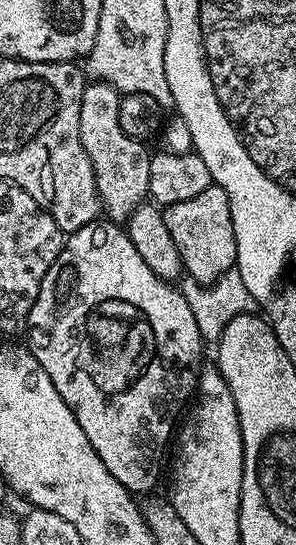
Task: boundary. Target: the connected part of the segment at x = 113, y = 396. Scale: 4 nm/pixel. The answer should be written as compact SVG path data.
M97 221L82 225L65 238L54 265L42 277L42 289L38 289L28 322L40 331L27 332L27 346L54 381L62 401L70 405L82 433L86 433L86 441L94 445L94 453L102 457L106 469L127 491L150 490L160 479L164 446L168 438L169 443L173 438L174 424L193 398L196 378L202 370L200 354L206 343L200 338L186 297L169 280L151 272L119 222Z

